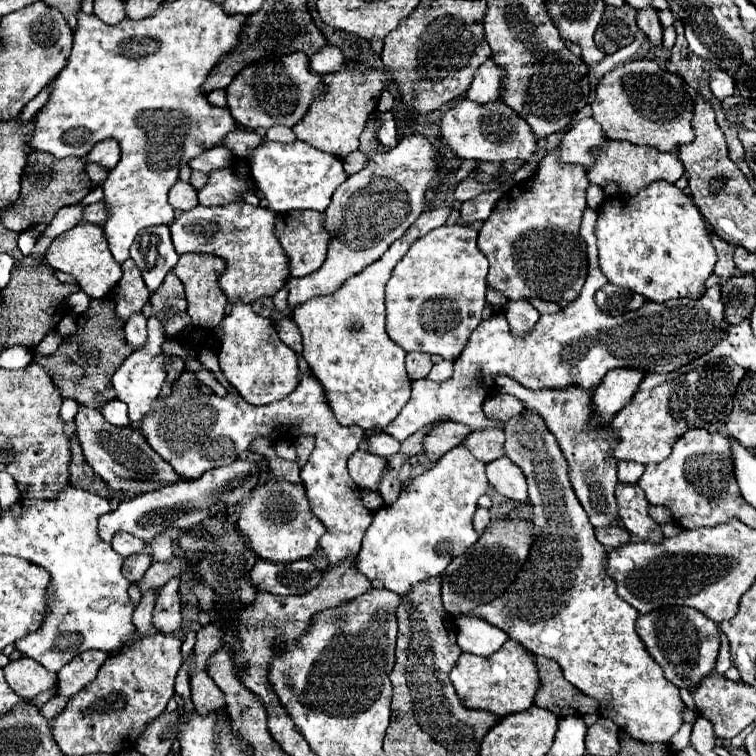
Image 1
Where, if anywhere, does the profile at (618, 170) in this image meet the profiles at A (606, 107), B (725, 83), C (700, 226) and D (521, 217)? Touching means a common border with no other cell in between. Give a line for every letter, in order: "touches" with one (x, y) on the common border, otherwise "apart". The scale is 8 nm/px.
A: touches (641, 145)
B: apart
C: touches (647, 185)
D: touches (587, 177)

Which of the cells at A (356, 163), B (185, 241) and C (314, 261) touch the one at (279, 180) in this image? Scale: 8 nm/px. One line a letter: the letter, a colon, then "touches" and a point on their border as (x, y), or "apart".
A: touches (343, 168)
B: touches (270, 209)
C: touches (301, 209)

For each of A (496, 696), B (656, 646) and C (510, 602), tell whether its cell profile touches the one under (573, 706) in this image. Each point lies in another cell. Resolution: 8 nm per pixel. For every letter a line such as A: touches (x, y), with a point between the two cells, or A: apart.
A: touches (538, 678)
B: apart
C: touches (569, 681)

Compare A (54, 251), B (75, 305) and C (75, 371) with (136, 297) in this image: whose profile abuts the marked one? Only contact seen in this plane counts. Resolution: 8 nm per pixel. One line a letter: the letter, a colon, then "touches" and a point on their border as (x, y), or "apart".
A: touches (118, 281)
B: apart
C: touches (115, 309)

